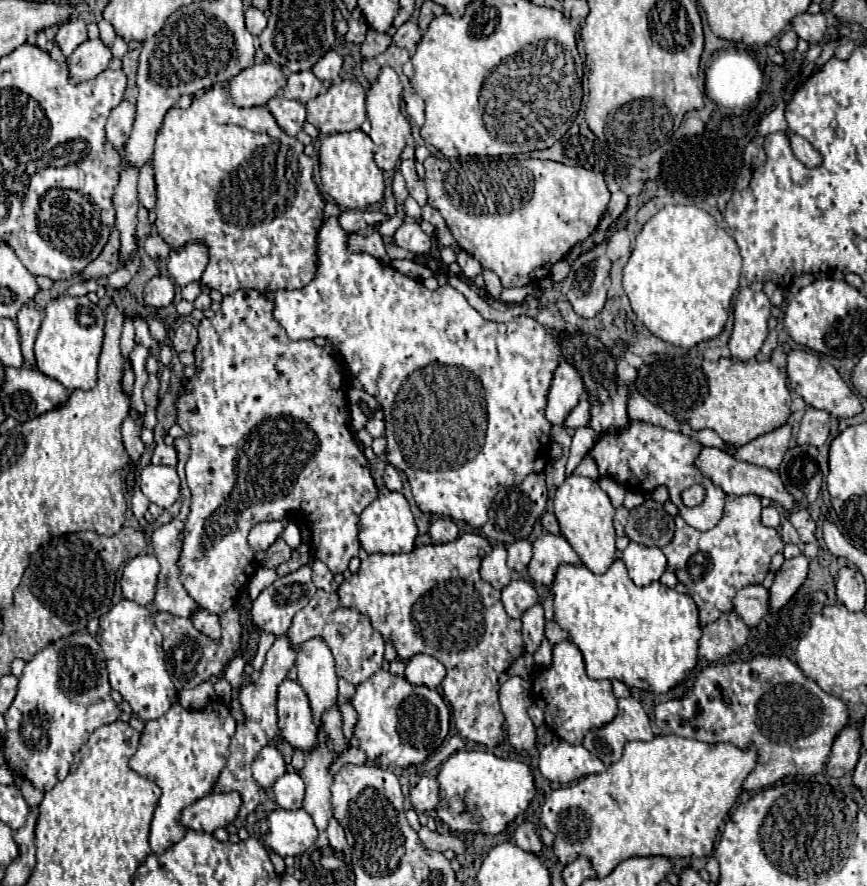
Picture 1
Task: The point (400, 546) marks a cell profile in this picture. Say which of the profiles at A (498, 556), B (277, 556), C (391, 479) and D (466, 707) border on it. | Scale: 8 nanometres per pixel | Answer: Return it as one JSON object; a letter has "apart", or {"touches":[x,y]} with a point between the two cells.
{"A":"apart","B":"apart","C":{"touches":[393,491]},"D":{"touches":[391,553]}}

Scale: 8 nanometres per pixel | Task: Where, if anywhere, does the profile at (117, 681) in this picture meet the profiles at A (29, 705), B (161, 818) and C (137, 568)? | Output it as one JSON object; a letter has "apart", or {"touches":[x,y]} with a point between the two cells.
{"A":{"touches":[106,663]},"B":{"touches":[163,713]},"C":{"touches":[136,602]}}

